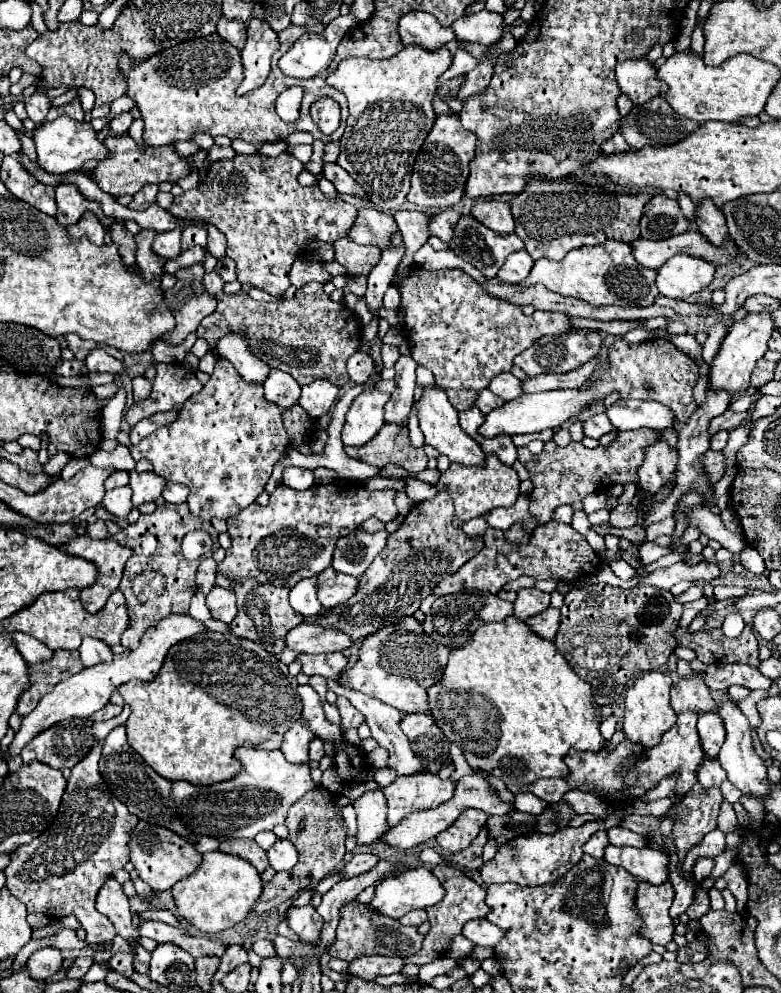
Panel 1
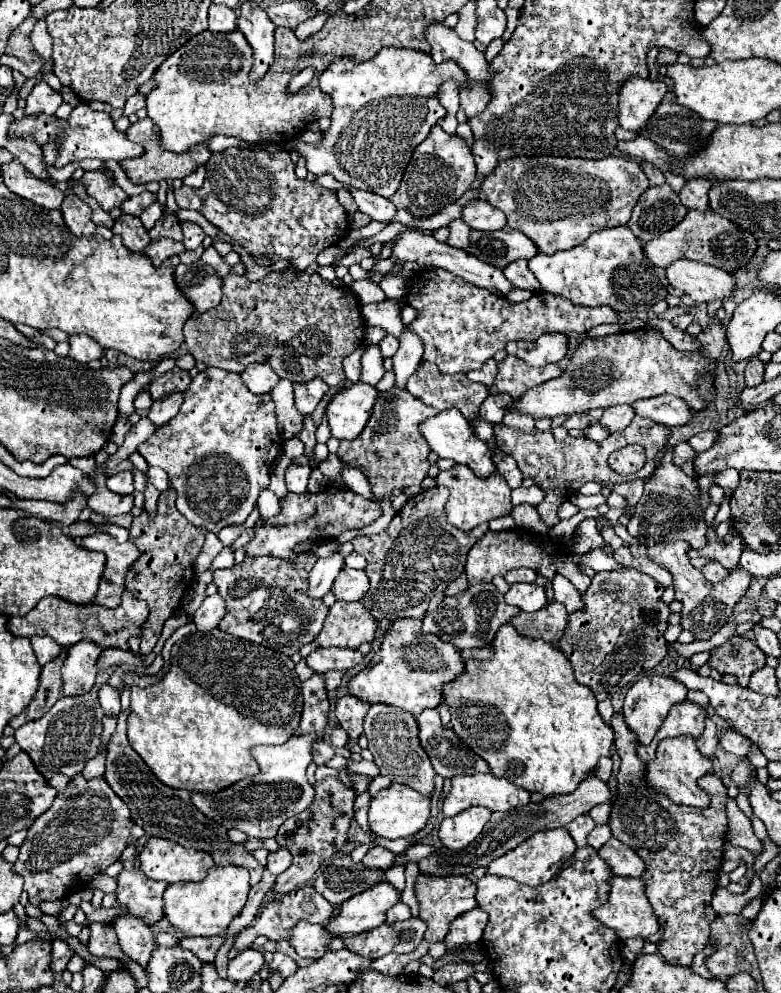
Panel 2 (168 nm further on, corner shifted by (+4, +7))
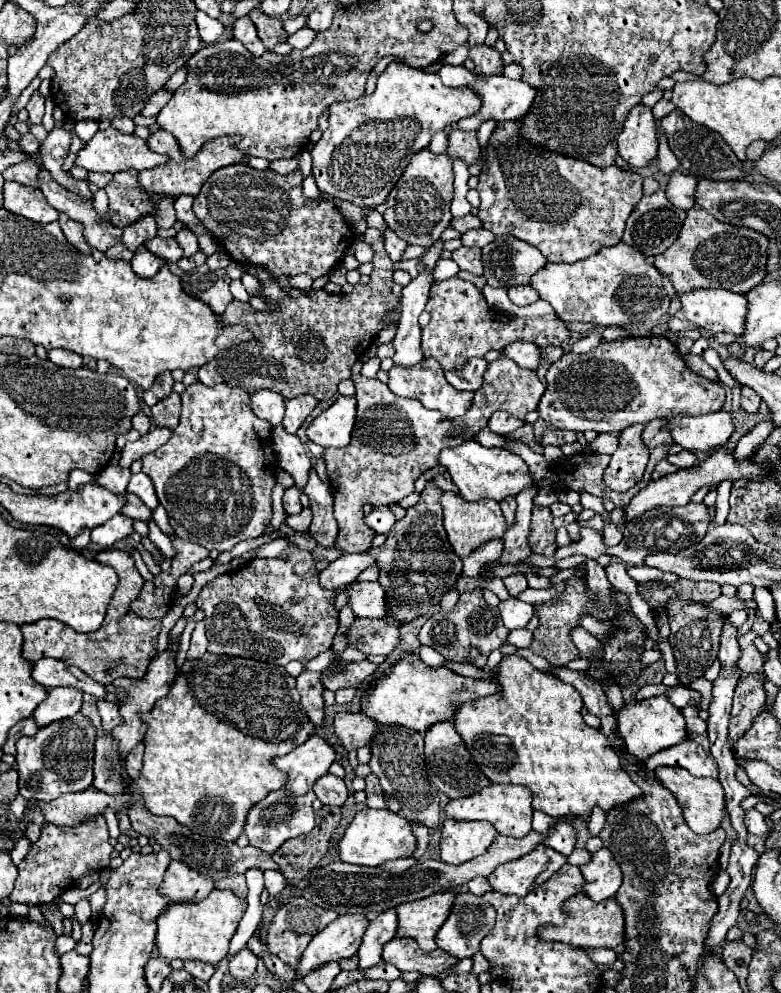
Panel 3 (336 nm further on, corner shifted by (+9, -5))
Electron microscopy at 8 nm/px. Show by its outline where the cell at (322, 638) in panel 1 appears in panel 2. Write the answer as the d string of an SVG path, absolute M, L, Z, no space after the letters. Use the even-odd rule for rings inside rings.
M335 602L313 644L321 648L357 648L375 638L377 622L359 602Z

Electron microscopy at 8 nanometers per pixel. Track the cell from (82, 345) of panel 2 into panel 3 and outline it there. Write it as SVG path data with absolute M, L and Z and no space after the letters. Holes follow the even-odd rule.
M48 350L48 360L60 368L82 368L82 358L68 350Z

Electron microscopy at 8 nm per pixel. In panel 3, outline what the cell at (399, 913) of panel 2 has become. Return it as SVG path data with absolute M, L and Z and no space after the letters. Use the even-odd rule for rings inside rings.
M388 910L378 914L370 926L366 928L364 936L362 936L362 944L358 950L358 958L360 958L360 966L362 970L382 962L382 948L386 942L390 942L394 938L396 932L396 910Z

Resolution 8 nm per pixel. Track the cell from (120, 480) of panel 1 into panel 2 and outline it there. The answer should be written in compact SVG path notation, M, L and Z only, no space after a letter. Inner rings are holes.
M117 472L107 478L107 488L117 494L131 494L133 488L133 474L131 472Z

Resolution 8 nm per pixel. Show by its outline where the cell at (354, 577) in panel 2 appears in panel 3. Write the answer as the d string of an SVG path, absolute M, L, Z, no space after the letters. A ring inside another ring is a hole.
M354 582L348 588L354 614L358 618L386 618L388 616L388 602L386 592L378 582Z

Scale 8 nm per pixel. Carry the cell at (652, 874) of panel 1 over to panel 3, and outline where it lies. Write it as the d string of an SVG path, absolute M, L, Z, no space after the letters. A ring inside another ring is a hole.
M608 848L596 850L592 854L590 862L580 866L580 872L586 880L582 884L582 892L594 902L612 898L620 888L622 872L620 872L620 866L616 864L612 852L608 852Z

